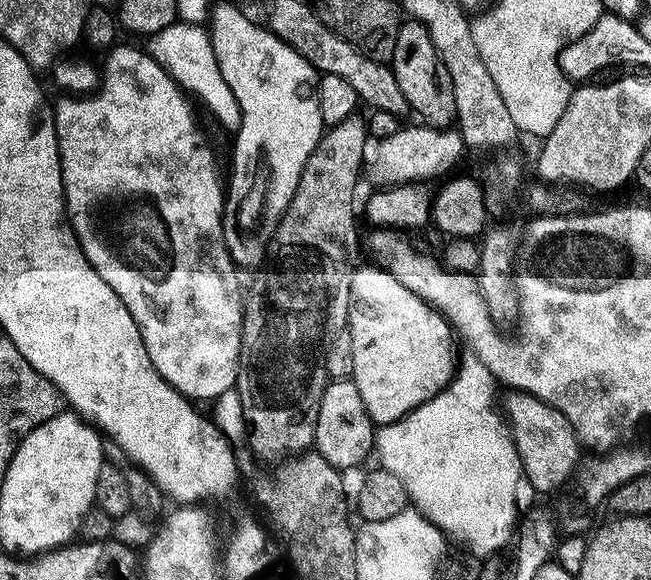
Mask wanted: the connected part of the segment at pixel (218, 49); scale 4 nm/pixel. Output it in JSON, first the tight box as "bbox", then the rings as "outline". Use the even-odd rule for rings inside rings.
{"bbox":[211,3,326,270],"outline":[[[219,3],[211,13],[211,24],[215,58],[242,114],[241,128],[233,139],[224,240],[237,267],[254,270],[265,265],[277,228],[297,193],[309,158],[326,131],[318,95],[318,73],[288,44],[246,18],[235,3]]]}

